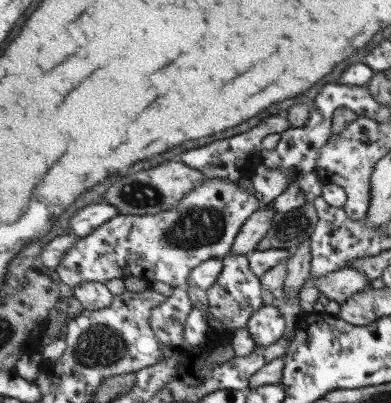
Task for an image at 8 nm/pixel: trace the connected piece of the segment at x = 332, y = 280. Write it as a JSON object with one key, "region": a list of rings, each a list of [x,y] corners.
{"region":[[[347,265],[340,270],[319,276],[313,285],[317,285],[320,293],[329,300],[342,303],[367,288],[369,277],[359,269]]]}

